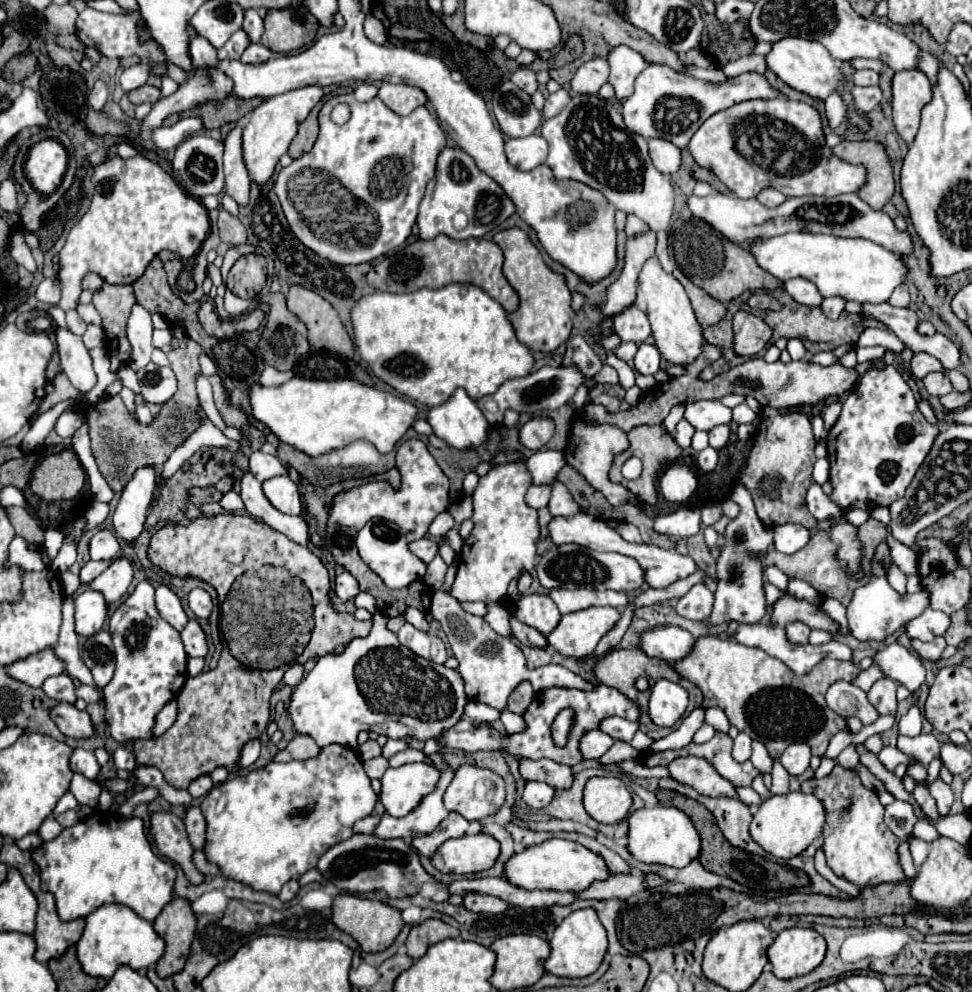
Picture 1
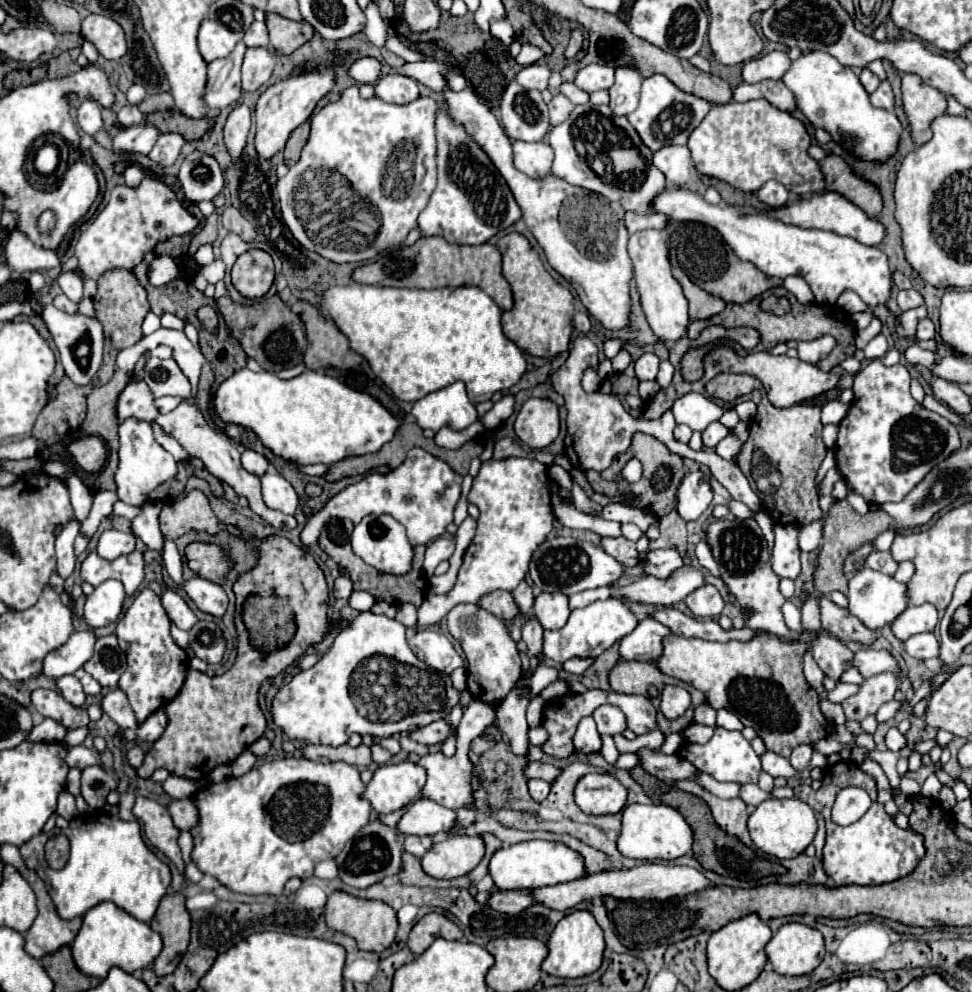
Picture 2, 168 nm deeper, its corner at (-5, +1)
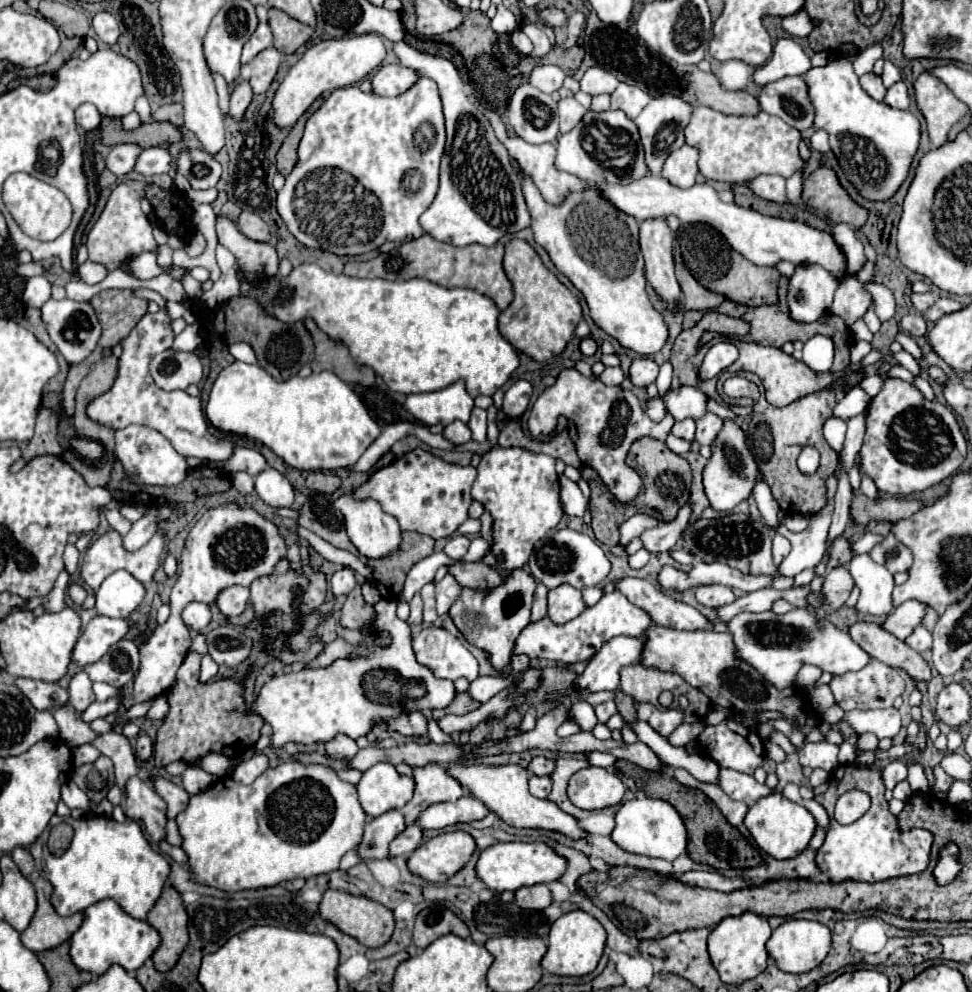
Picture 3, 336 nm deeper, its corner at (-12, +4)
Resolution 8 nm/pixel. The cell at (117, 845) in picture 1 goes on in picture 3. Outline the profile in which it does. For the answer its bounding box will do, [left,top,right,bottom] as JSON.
[43,815,169,919]

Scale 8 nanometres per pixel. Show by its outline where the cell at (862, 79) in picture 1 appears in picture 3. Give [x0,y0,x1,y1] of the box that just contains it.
[859,73,885,101]

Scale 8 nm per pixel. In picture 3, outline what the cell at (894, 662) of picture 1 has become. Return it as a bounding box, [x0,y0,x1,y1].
[727,609,871,689]

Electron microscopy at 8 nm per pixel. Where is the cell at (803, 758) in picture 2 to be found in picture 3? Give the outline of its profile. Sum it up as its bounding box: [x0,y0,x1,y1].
[799,741,839,771]

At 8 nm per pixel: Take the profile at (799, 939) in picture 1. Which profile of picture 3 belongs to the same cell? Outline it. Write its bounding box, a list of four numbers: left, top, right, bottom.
[767,919,831,973]

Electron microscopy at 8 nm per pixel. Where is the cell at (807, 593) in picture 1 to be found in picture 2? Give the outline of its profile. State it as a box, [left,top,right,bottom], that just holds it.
[772,524,800,580]

